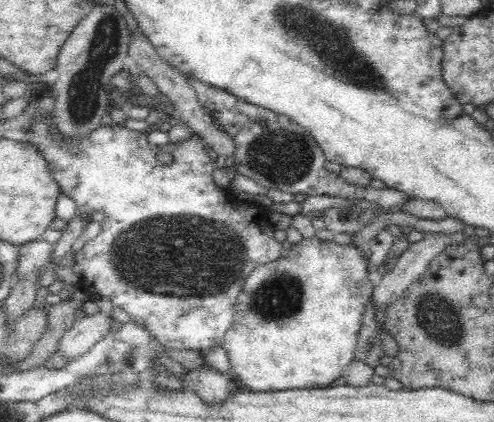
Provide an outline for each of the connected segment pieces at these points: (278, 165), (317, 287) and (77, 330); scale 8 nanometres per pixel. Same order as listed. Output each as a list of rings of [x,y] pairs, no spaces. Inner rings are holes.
[[[184,74],[184,77],[186,77],[186,81],[190,83],[190,87],[194,89],[194,94],[197,96],[200,105],[212,111],[214,116],[217,117],[218,122],[223,126],[223,130],[230,135],[235,146],[233,159],[237,174],[248,176],[248,178],[251,178],[260,186],[264,186],[264,188],[268,189],[270,188],[270,190],[272,190],[272,188],[278,188],[278,190],[291,192],[291,194],[298,194],[298,192],[301,192],[306,196],[326,195],[329,197],[341,196],[349,200],[367,200],[370,203],[382,207],[384,210],[390,210],[390,208],[394,208],[394,206],[402,206],[404,202],[408,202],[408,197],[400,191],[388,187],[378,190],[372,188],[370,185],[356,186],[355,184],[346,182],[340,174],[326,170],[324,167],[326,157],[324,157],[322,149],[316,145],[314,137],[312,137],[306,129],[302,128],[302,126],[290,120],[286,115],[278,114],[245,102],[237,98],[237,96],[234,96],[234,94],[229,93],[227,90],[216,88],[192,76],[185,76]]]
[[[316,236],[302,238],[300,242],[286,246],[283,255],[268,264],[256,266],[246,278],[244,288],[240,290],[237,303],[235,304],[234,322],[224,338],[223,348],[230,358],[232,365],[232,375],[237,381],[242,381],[250,391],[272,392],[302,388],[329,387],[333,381],[343,376],[344,368],[355,359],[355,350],[358,342],[359,332],[363,326],[362,318],[368,306],[369,299],[372,298],[373,288],[376,279],[371,276],[368,270],[368,259],[364,255],[361,247],[354,245],[340,244],[332,241],[319,239]]]
[[[98,312],[96,316],[86,315],[82,320],[74,321],[72,328],[66,330],[60,338],[57,352],[64,355],[67,362],[86,355],[94,344],[105,338],[114,319]]]

